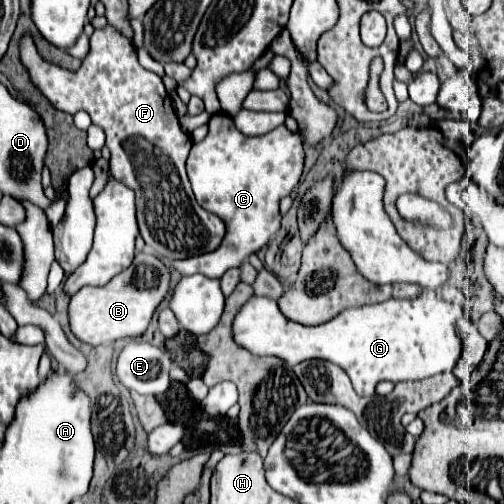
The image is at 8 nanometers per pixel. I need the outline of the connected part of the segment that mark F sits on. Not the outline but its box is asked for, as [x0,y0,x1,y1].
[19,24,225,260]

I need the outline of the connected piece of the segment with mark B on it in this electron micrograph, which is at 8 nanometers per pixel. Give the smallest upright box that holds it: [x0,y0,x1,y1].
[67,252,171,346]

